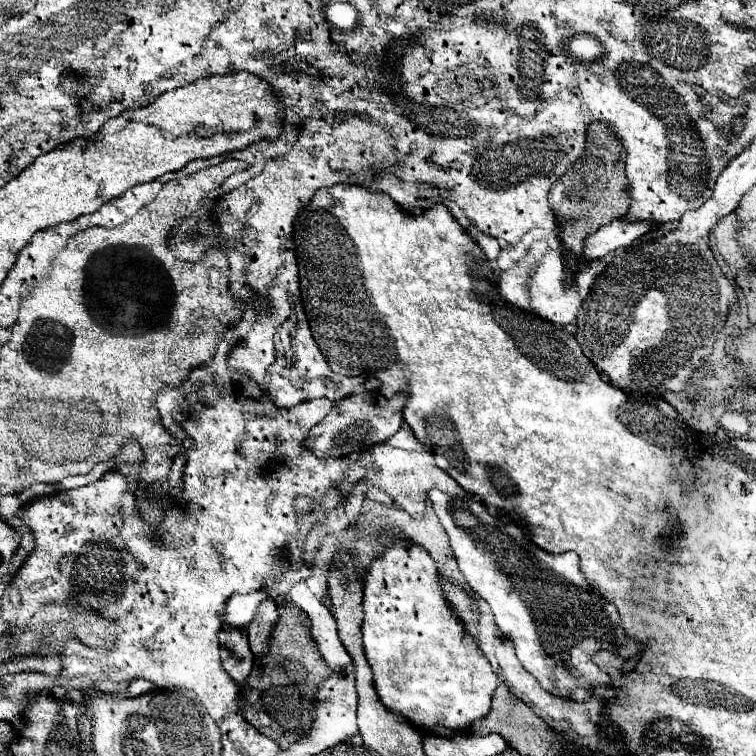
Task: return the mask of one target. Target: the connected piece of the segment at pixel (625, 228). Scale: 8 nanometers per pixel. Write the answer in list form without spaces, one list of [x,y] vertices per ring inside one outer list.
[[[616,219],[616,221],[600,227],[596,233],[592,233],[592,235],[588,235],[584,239],[582,259],[584,261],[602,259],[610,251],[616,251],[618,247],[630,245],[634,239],[648,233],[650,229],[652,229],[652,225],[644,225],[644,223],[640,223],[640,225],[624,225],[622,219]]]

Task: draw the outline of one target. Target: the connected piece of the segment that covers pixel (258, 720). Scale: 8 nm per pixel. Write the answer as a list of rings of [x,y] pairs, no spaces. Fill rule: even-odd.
[[[282,603],[278,607],[278,613],[280,619],[270,639],[272,649],[266,657],[254,659],[250,677],[244,685],[240,685],[240,701],[244,719],[248,719],[248,723],[252,723],[262,735],[276,741],[280,749],[288,749],[310,733],[320,683],[330,675],[344,673],[336,673],[324,661],[316,641],[312,639],[310,619],[302,609],[298,609],[294,603]]]

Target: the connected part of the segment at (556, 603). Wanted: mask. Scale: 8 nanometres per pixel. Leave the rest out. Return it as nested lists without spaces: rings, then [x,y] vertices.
[[[432,491],[428,497],[450,537],[450,547],[468,587],[490,605],[500,631],[514,643],[520,663],[540,681],[540,685],[564,697],[576,687],[590,691],[596,685],[608,685],[608,673],[600,671],[590,657],[600,649],[612,651],[614,647],[622,645],[624,629],[616,607],[602,595],[596,595],[596,591],[592,591],[584,581],[578,569],[578,555],[572,551],[552,555],[536,549],[536,545],[526,539],[524,529],[490,515],[488,509],[472,497],[452,497],[440,491]]]

